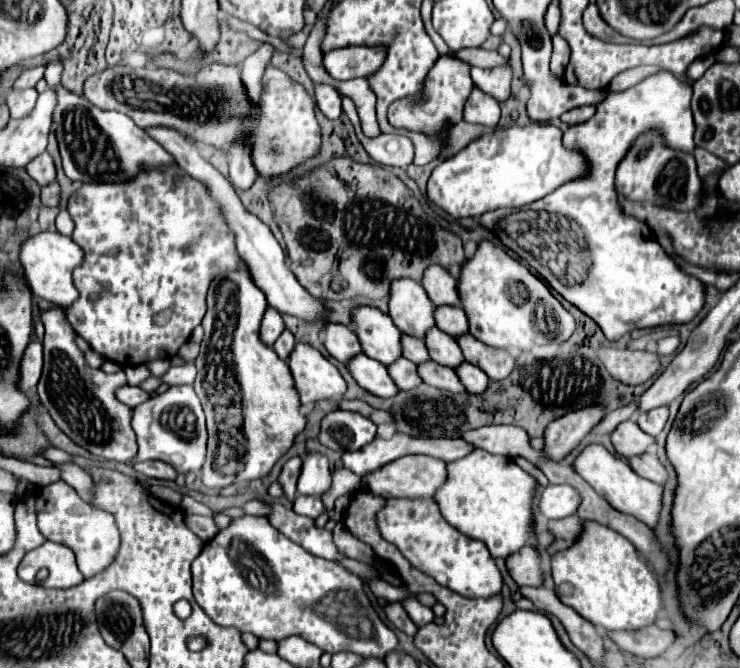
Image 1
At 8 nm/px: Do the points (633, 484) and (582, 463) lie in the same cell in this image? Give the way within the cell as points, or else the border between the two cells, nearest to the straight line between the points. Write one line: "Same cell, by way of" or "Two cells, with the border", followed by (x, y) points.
Same cell, by way of (606, 482)

